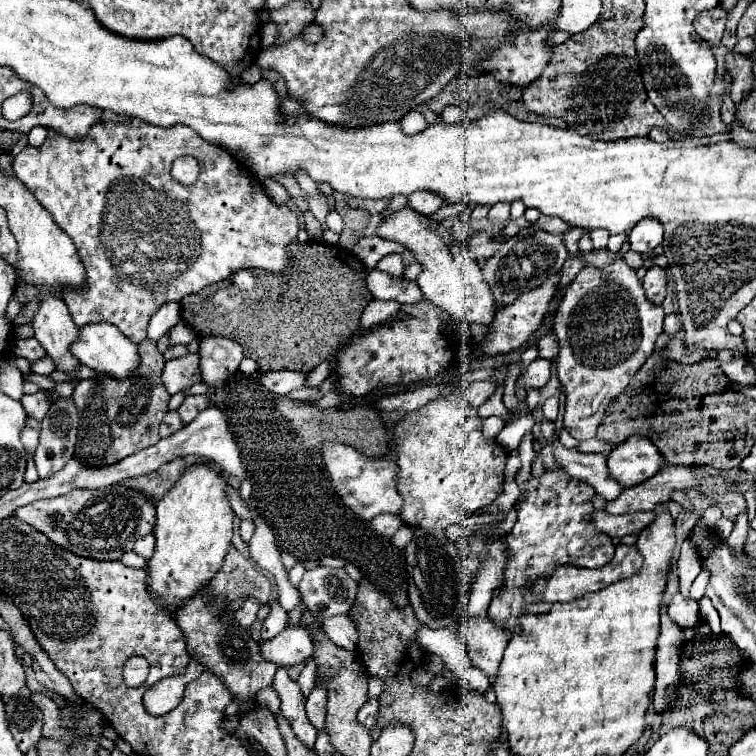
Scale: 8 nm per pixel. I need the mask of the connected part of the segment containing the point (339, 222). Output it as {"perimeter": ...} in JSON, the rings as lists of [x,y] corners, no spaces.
{"perimeter":[[[339,212],[327,214],[323,226],[329,228],[329,230],[333,230],[333,232],[337,232],[337,234],[341,234],[341,232],[343,232],[343,218],[341,218],[341,214],[339,214]]]}

